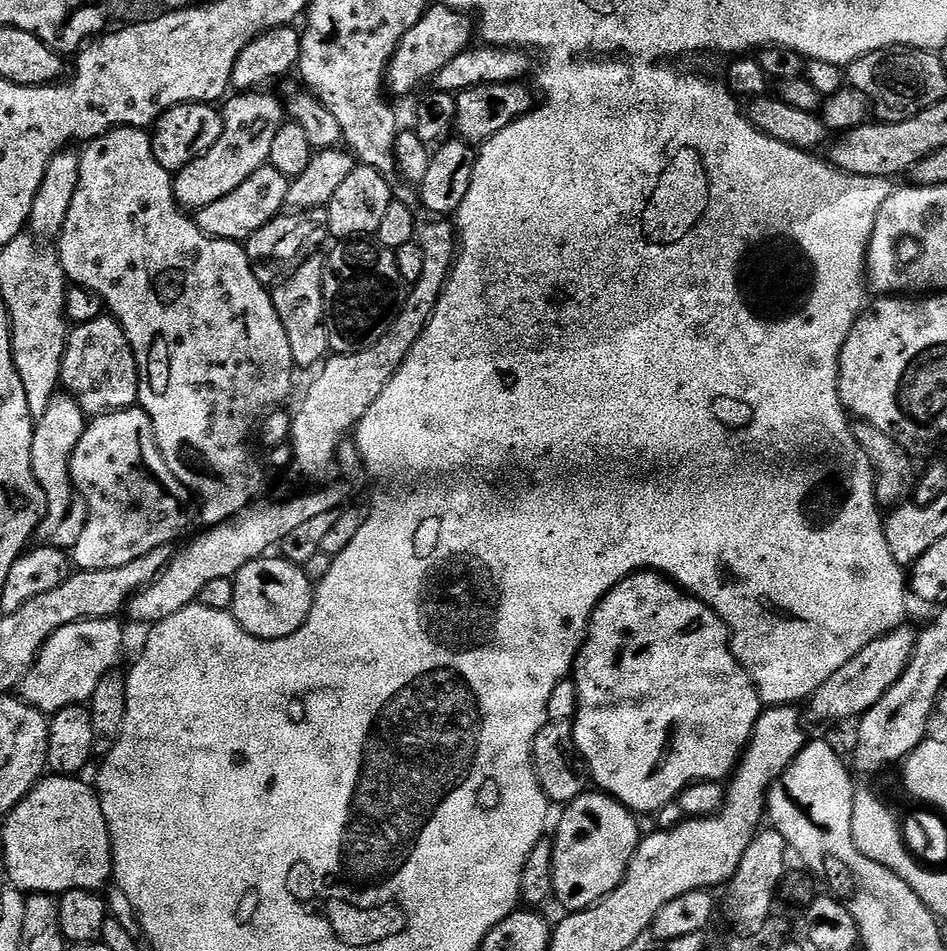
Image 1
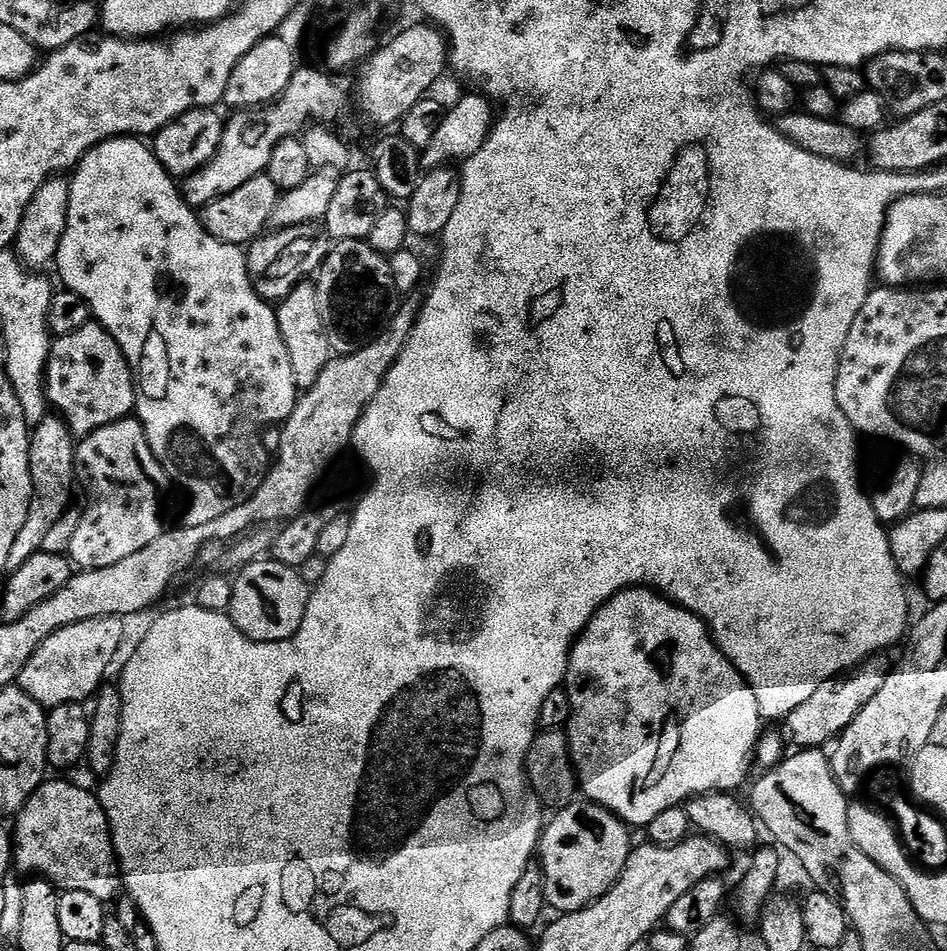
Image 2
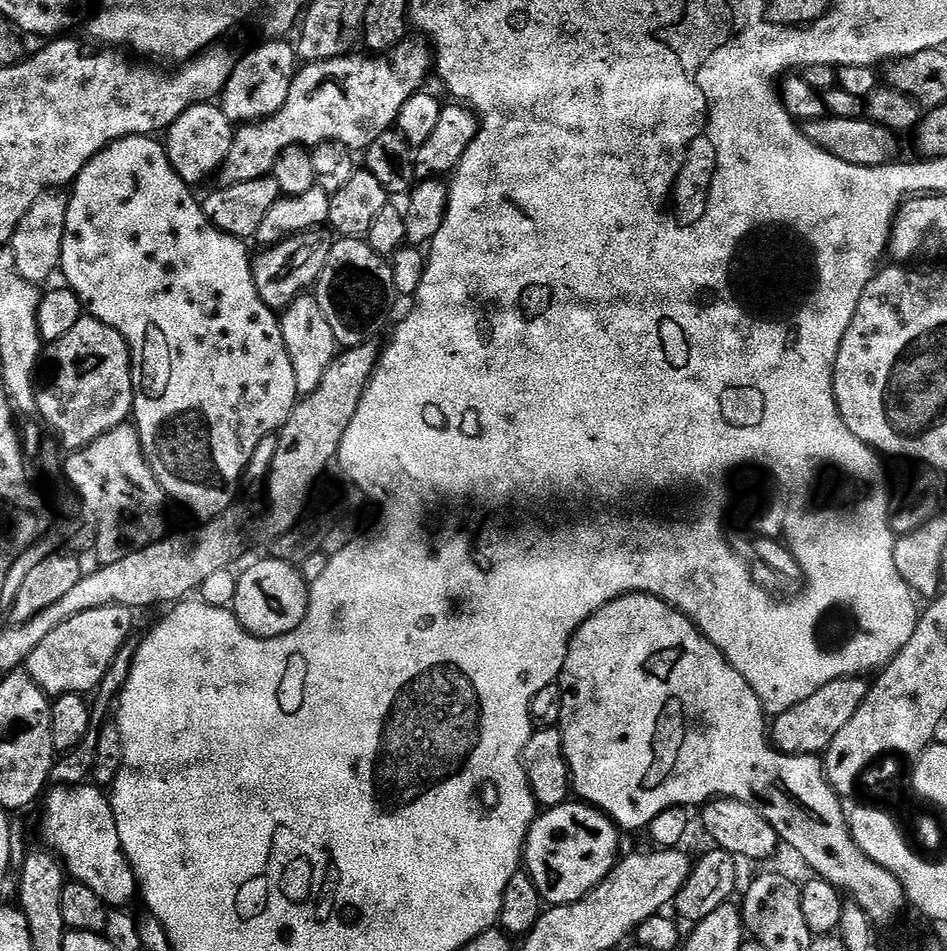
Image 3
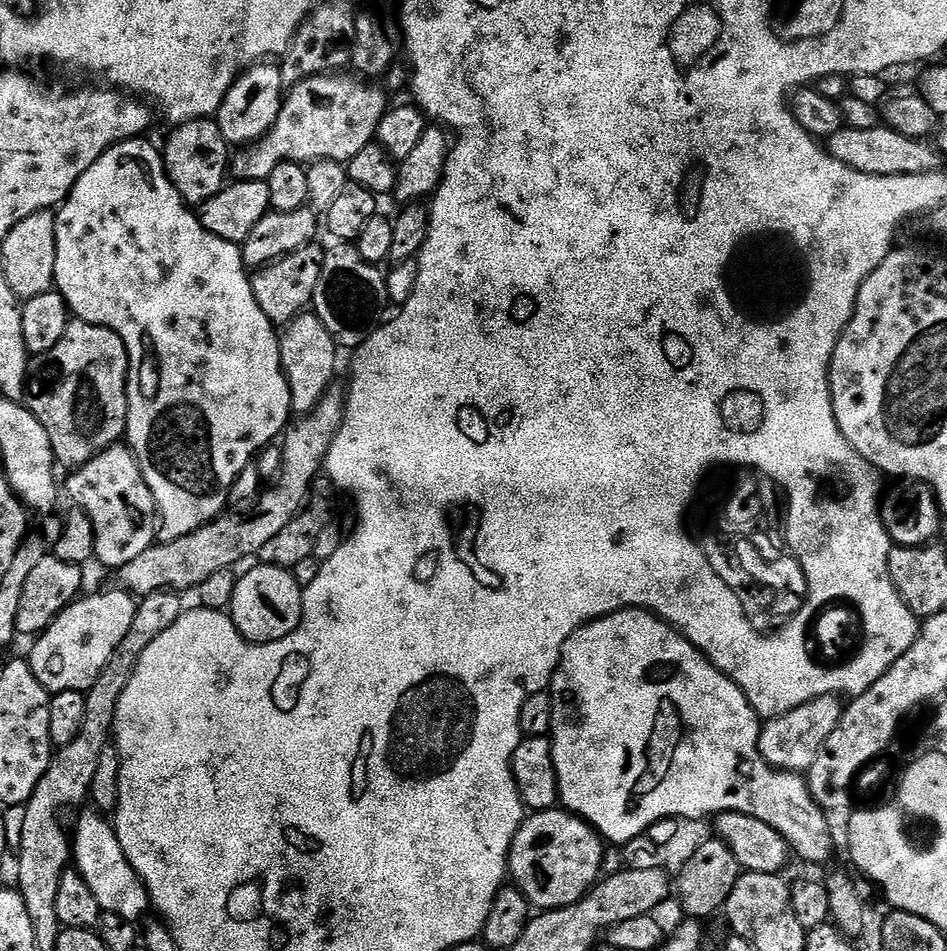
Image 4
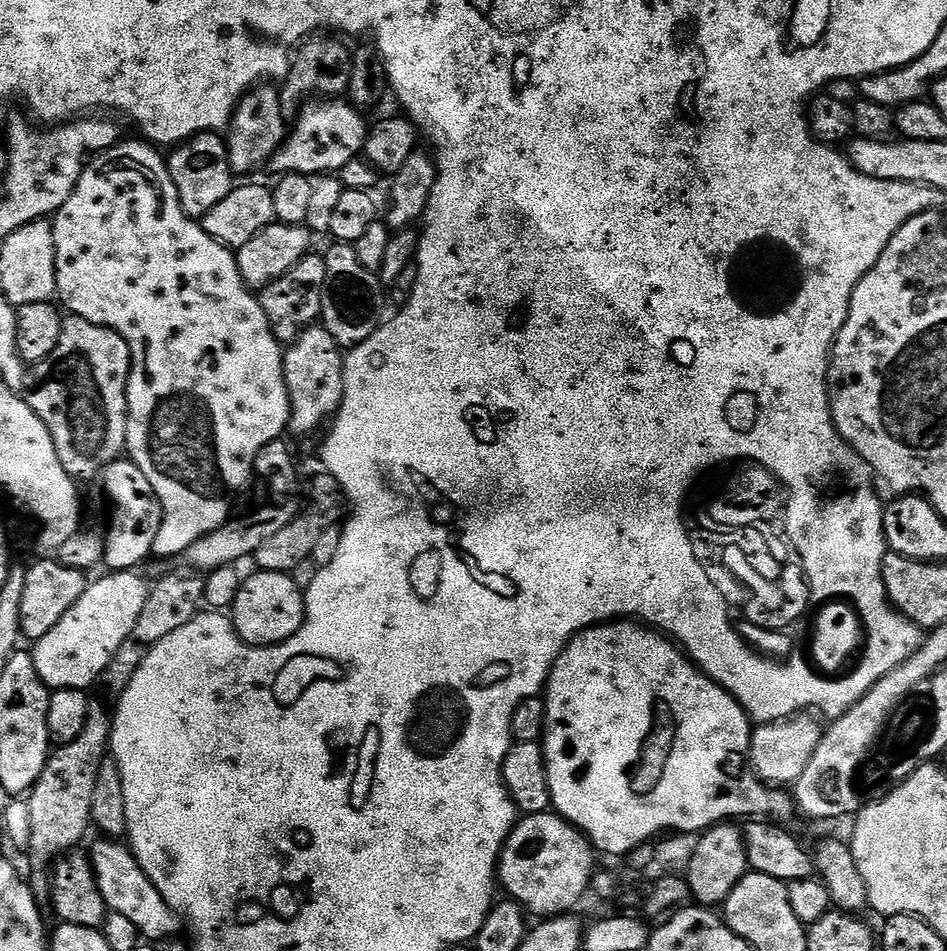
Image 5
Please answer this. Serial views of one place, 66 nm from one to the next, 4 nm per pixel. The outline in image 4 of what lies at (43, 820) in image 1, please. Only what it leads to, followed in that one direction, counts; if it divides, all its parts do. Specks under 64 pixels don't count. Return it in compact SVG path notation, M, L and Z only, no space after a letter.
M95 810L87 811L79 813L81 816L77 818L76 828L74 824L74 831L71 833L75 871L80 872L82 878L86 878L86 886L94 890L94 898L98 898L101 910L140 922L140 919L150 912L146 886L140 881L140 875L134 870L134 866L130 866L126 854L122 854L113 821Z

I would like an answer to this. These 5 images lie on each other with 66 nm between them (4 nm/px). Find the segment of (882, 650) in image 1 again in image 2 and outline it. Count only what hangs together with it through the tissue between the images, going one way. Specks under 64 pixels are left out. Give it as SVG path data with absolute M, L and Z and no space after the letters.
M869 658L863 664L856 665L843 678L822 682L822 686L818 686L818 690L814 690L814 694L810 694L810 698L806 698L806 702L802 702L802 706L798 706L798 710L794 710L786 718L787 739L791 743L793 740L800 748L812 748L811 750L831 745L846 730L846 726L850 726L850 722L858 718L862 706L866 706L866 702L870 702L870 698L874 698L874 694L882 690L882 682L888 676L890 668L880 660L883 659Z

